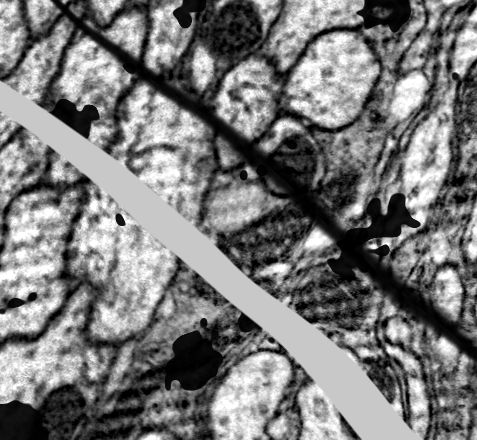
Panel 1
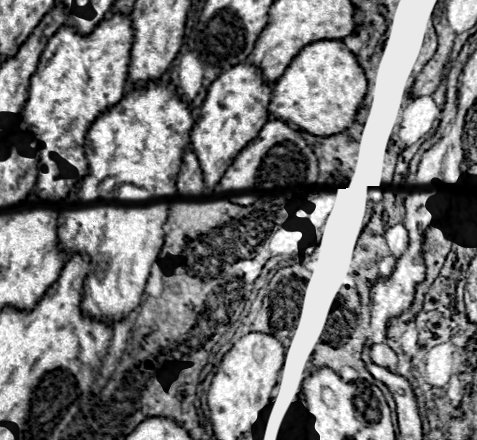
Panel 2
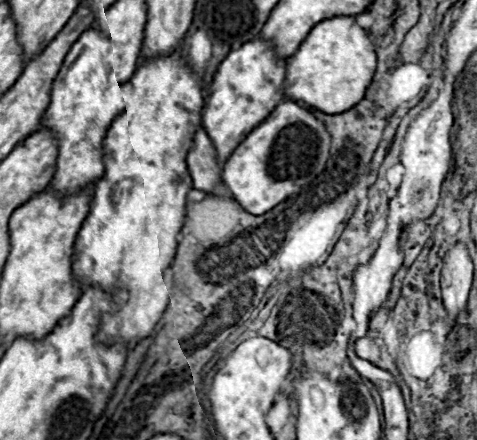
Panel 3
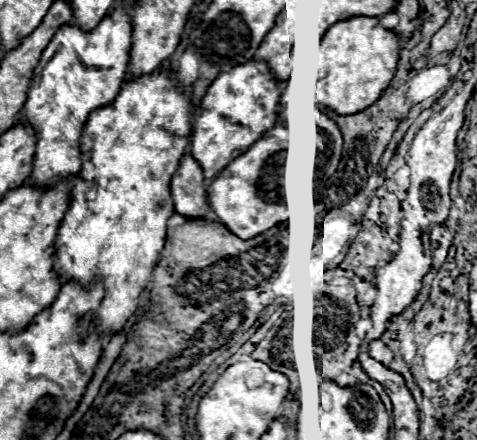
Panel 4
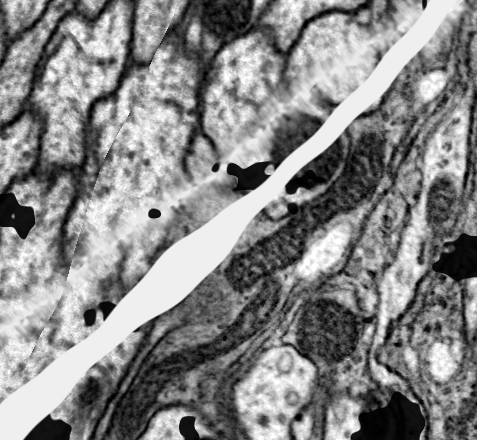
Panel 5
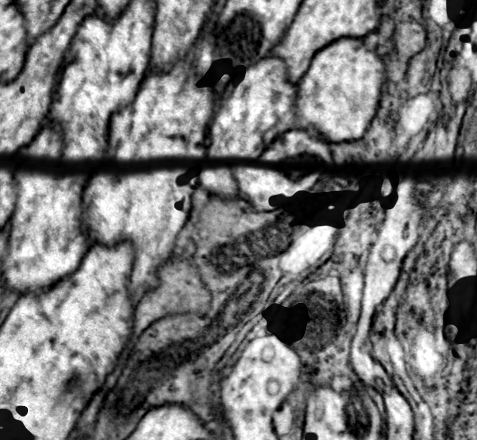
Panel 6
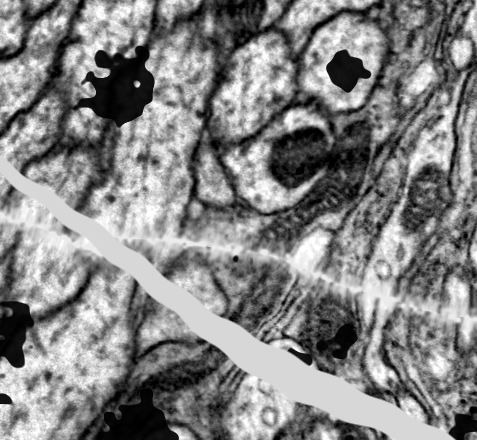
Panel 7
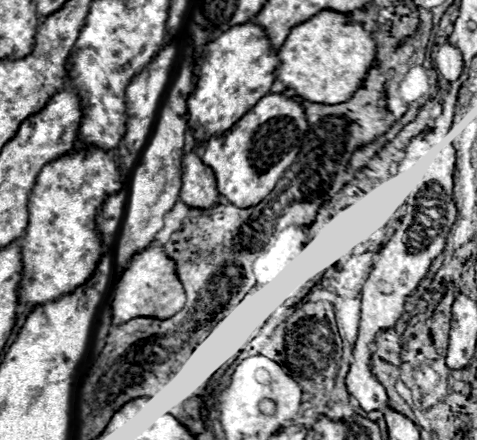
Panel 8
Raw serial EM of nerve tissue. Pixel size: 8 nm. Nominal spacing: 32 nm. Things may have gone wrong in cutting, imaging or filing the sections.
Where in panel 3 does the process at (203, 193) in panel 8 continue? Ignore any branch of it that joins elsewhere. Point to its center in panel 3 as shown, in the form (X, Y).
(202, 160)

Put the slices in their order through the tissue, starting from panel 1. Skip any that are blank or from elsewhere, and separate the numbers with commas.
1, 2, 3, 4, 5, 6, 7, 8

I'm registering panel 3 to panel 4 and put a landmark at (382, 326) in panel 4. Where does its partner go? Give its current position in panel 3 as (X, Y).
(364, 324)

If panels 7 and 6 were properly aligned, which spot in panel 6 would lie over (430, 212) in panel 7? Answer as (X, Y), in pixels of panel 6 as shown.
(436, 188)

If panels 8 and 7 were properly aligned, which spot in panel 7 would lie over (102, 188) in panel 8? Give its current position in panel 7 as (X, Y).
(87, 180)

